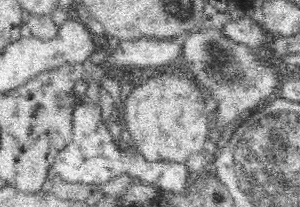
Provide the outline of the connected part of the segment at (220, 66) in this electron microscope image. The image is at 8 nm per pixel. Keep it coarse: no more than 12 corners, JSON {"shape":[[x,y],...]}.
{"shape":[[219,29],[191,34],[179,66],[218,103],[220,127],[280,84],[268,59]]}

